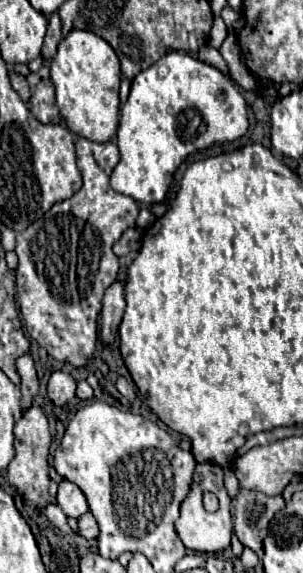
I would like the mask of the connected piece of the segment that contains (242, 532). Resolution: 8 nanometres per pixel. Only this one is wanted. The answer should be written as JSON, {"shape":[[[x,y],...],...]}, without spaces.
{"shape":[[[239,488],[239,494],[231,500],[233,506],[233,532],[245,548],[253,552],[263,550],[269,522],[273,514],[285,506],[283,496],[267,496],[257,490]]]}

